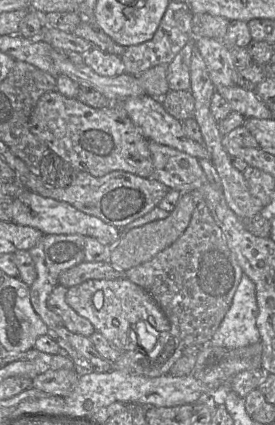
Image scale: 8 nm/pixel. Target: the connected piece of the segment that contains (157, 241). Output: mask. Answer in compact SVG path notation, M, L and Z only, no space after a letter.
M181 193L175 209L168 217L162 220L149 222L143 226L133 228L122 233L118 242L111 247L109 263L116 269L127 270L150 261L159 252L174 243L187 229L194 210L193 199L190 193Z

